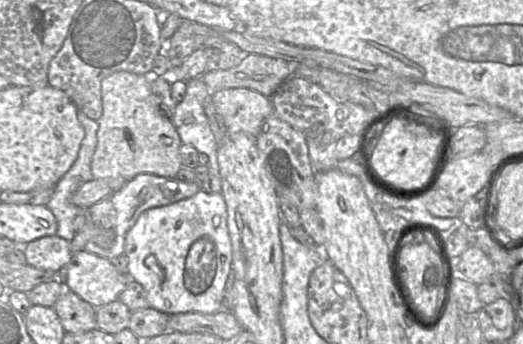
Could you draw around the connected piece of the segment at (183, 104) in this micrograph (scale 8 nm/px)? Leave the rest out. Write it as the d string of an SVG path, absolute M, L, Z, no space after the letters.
M198 76L187 81L186 93L184 98L177 103L174 114L171 118L182 144L192 145L200 154L207 156L206 165L209 173L200 185L200 190L208 193L220 193L221 178L218 165L218 144L215 135L210 127L209 118L205 112L205 101L210 98L210 90L203 82L202 77Z

